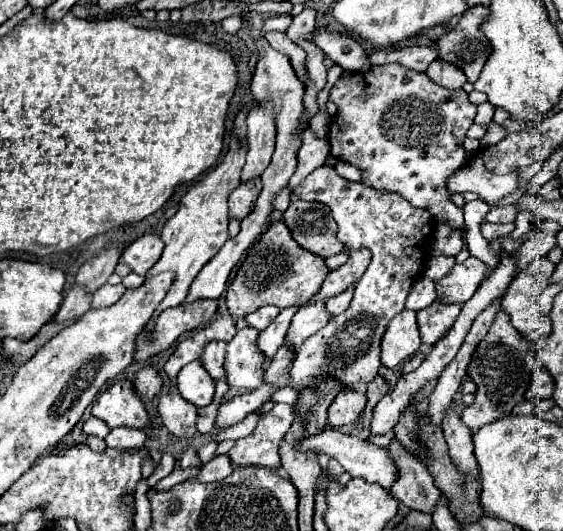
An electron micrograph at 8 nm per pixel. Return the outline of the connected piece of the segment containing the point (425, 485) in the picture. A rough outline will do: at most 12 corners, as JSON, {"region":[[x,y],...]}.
{"region":[[402,449],[398,457],[398,481],[390,493],[408,509],[430,513],[440,491],[426,465]]}

